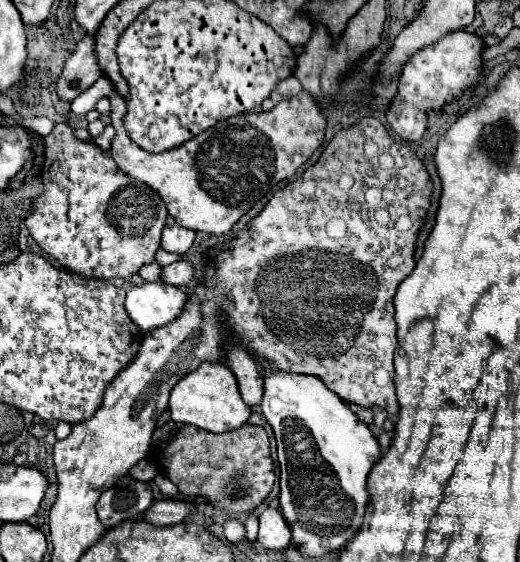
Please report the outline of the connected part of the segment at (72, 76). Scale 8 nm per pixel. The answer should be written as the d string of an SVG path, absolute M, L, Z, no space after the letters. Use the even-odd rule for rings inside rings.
M86 35L76 43L72 57L66 61L60 79L56 81L56 93L62 101L72 101L76 95L86 91L96 79L100 71L96 71L96 53L94 53L94 37Z

